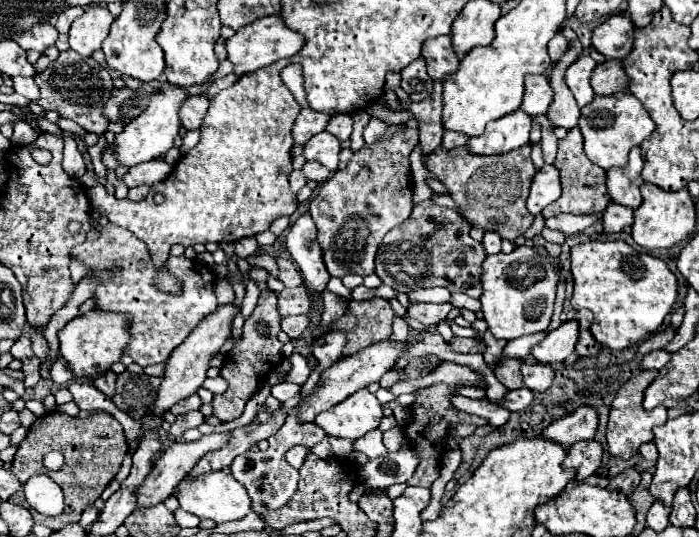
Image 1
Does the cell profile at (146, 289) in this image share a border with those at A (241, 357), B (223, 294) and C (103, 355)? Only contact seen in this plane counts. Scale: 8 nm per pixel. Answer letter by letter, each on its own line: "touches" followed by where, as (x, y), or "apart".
A: apart
B: touches (214, 291)
C: touches (129, 327)

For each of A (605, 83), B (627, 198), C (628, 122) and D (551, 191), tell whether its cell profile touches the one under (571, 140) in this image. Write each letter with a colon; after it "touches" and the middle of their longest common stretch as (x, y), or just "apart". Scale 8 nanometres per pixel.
A: apart
B: touches (607, 187)
C: touches (584, 152)
D: touches (561, 187)

